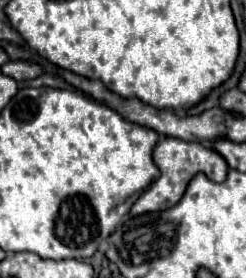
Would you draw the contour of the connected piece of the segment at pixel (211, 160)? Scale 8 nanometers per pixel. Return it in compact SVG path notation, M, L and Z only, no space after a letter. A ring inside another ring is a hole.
M163 138L153 150L153 160L155 160L157 168L161 170L161 176L131 206L131 212L129 212L131 218L147 214L147 212L161 212L161 210L173 208L183 198L183 192L185 192L189 180L197 172L211 174L213 182L223 182L227 178L227 170L229 170L227 162L217 152L213 152L211 148L197 144L197 142L185 142L185 140L179 140L179 138Z

